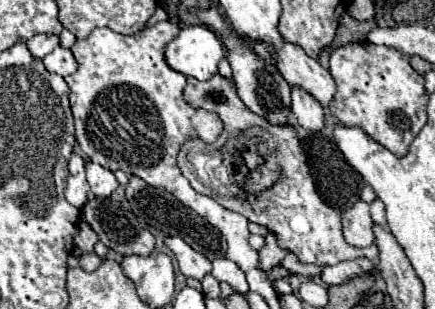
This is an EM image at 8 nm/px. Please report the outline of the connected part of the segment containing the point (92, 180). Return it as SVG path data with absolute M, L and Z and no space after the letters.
M94 162L86 164L86 178L94 196L98 198L108 198L118 188L118 180L114 178L114 174L108 168L102 168Z

